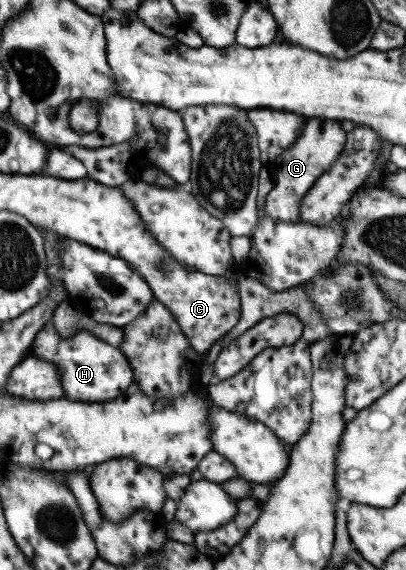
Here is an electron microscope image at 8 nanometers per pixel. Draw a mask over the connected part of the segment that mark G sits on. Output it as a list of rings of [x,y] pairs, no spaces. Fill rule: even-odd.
[[[307,118],[301,133],[288,148],[272,162],[267,164],[271,172],[272,188],[264,199],[264,211],[269,217],[277,221],[297,222],[301,198],[308,193],[308,189],[315,180],[329,169],[334,159],[341,153],[345,143],[345,132],[340,128],[340,122],[325,118]]]

